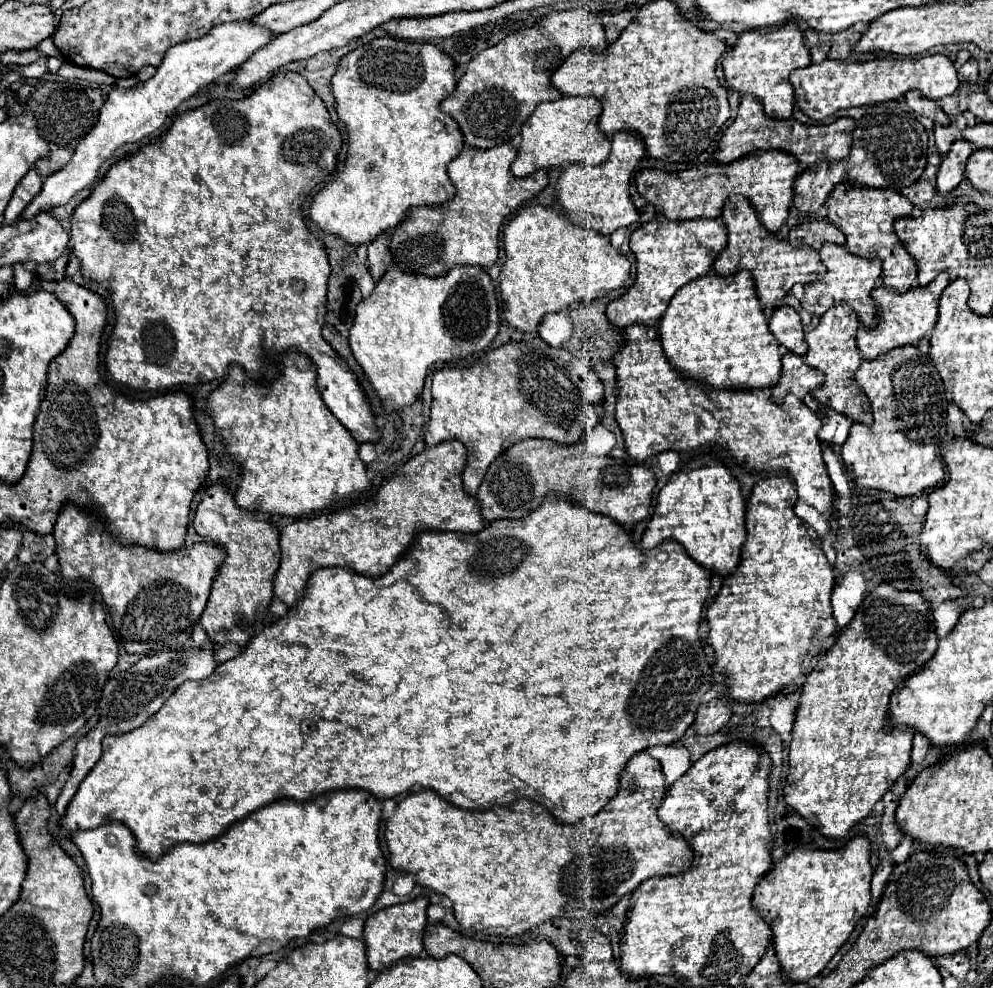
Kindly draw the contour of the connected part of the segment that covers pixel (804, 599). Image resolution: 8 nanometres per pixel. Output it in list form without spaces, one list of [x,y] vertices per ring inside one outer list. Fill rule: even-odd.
[[[788,478],[760,480],[750,494],[746,506],[746,530],[748,538],[742,548],[742,560],[732,576],[722,582],[722,588],[708,608],[708,644],[714,648],[716,662],[712,672],[724,676],[728,696],[736,702],[764,702],[782,694],[788,686],[794,686],[798,678],[818,662],[824,652],[824,640],[836,632],[832,618],[830,594],[834,588],[832,564],[826,560],[820,546],[812,542],[806,526],[794,514],[796,490]]]

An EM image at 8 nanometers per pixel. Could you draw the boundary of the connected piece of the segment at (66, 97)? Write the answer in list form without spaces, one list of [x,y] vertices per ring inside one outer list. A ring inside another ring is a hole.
[[[42,80],[34,86],[34,92],[24,102],[18,100],[16,92],[10,92],[8,100],[6,100],[6,108],[8,108],[8,116],[32,114],[36,118],[38,132],[50,146],[48,156],[40,158],[36,162],[36,166],[38,166],[38,172],[42,176],[48,176],[48,174],[60,170],[64,164],[70,162],[78,140],[82,136],[86,136],[92,130],[92,126],[96,124],[98,112],[100,112],[100,106],[104,104],[104,100],[106,98],[104,98],[104,92],[100,88],[80,86],[76,82],[66,82],[66,80],[64,82],[46,82],[46,80]]]

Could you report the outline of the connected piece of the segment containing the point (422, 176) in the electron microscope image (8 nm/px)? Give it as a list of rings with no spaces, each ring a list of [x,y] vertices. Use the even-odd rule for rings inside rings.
[[[390,36],[376,38],[340,60],[332,76],[336,112],[348,132],[348,160],[336,180],[328,182],[310,204],[310,220],[324,232],[334,234],[350,246],[368,246],[382,232],[398,226],[410,208],[442,206],[456,194],[446,166],[464,150],[458,124],[440,110],[440,102],[456,90],[454,62],[434,44],[406,42]]]

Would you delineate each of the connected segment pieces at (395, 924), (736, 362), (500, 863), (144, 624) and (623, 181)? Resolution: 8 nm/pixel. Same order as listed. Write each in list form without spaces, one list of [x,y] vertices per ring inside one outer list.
[[[416,898],[406,904],[396,904],[388,906],[376,914],[372,914],[366,924],[364,924],[364,944],[366,944],[366,956],[368,956],[368,966],[376,972],[386,970],[398,960],[404,958],[414,958],[420,956],[424,950],[422,944],[422,932],[426,926],[426,908],[428,908],[428,898]]]
[[[740,270],[730,276],[718,276],[714,272],[692,280],[682,286],[668,304],[662,322],[660,322],[660,342],[668,362],[688,380],[712,390],[730,390],[730,388],[760,388],[772,390],[776,386],[782,366],[780,366],[780,346],[778,340],[770,334],[764,310],[756,298],[754,280],[750,272]]]
[[[644,752],[632,756],[626,764],[620,774],[618,792],[608,806],[576,826],[558,824],[544,806],[532,800],[472,812],[456,808],[434,790],[420,790],[406,796],[396,806],[396,814],[386,822],[384,836],[390,850],[390,866],[414,874],[416,884],[448,896],[462,930],[474,932],[476,928],[506,938],[522,936],[548,920],[570,918],[574,908],[594,910],[596,914],[606,912],[652,876],[680,876],[686,872],[692,862],[692,848],[682,834],[670,832],[656,814],[664,794],[666,782],[658,760]]]
[[[66,504],[60,510],[52,536],[56,540],[62,580],[68,586],[76,580],[94,584],[116,628],[122,626],[126,614],[126,652],[140,656],[182,648],[192,638],[192,630],[206,608],[212,582],[226,558],[222,548],[202,542],[168,554],[142,546],[122,546],[110,538],[98,516],[74,504]]]
[[[618,132],[612,140],[610,158],[602,166],[588,164],[570,164],[560,172],[556,184],[556,208],[562,210],[574,224],[588,226],[604,236],[612,234],[618,228],[628,228],[638,222],[638,212],[630,202],[630,176],[642,156],[646,154],[644,140],[632,132]]]

